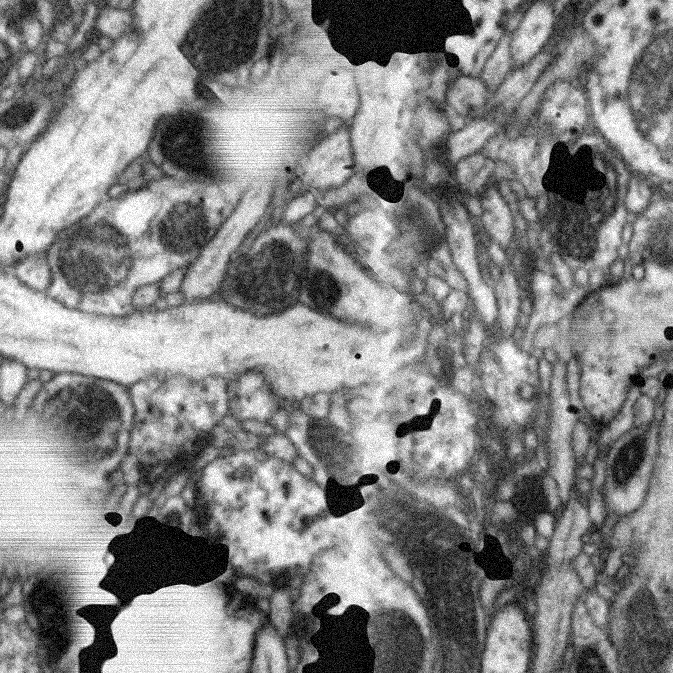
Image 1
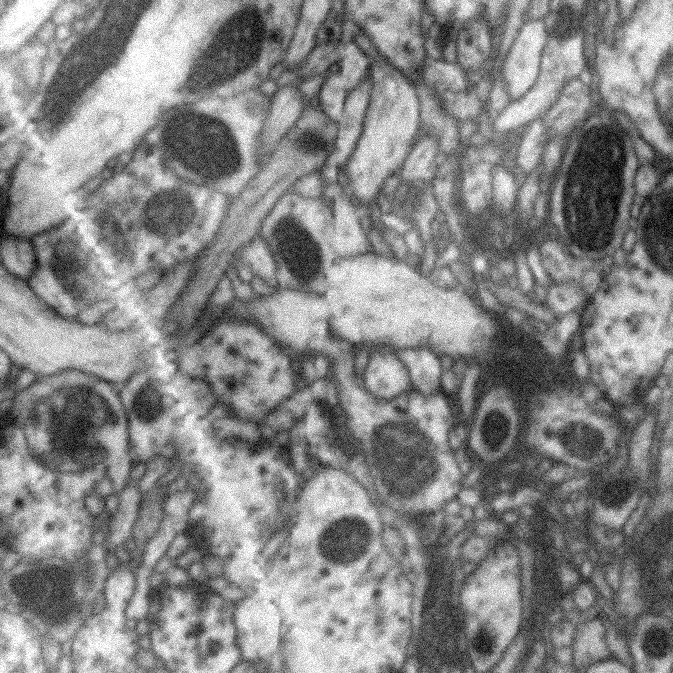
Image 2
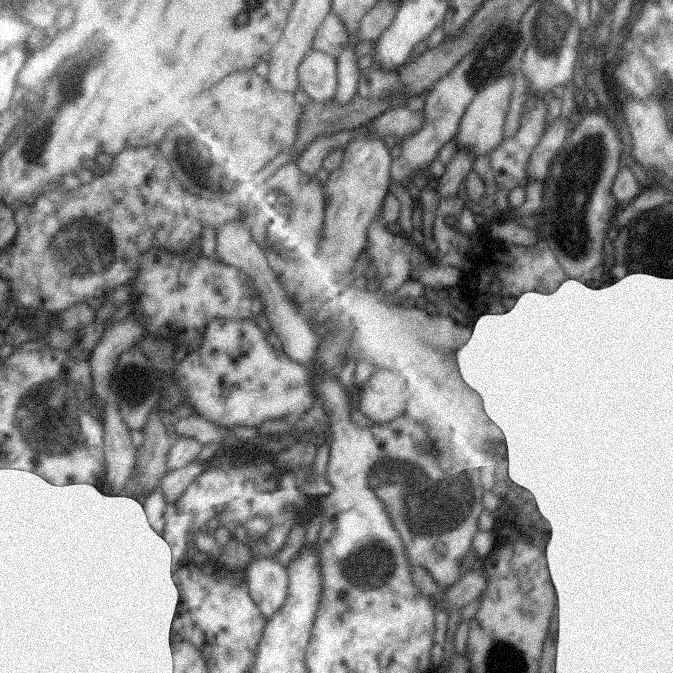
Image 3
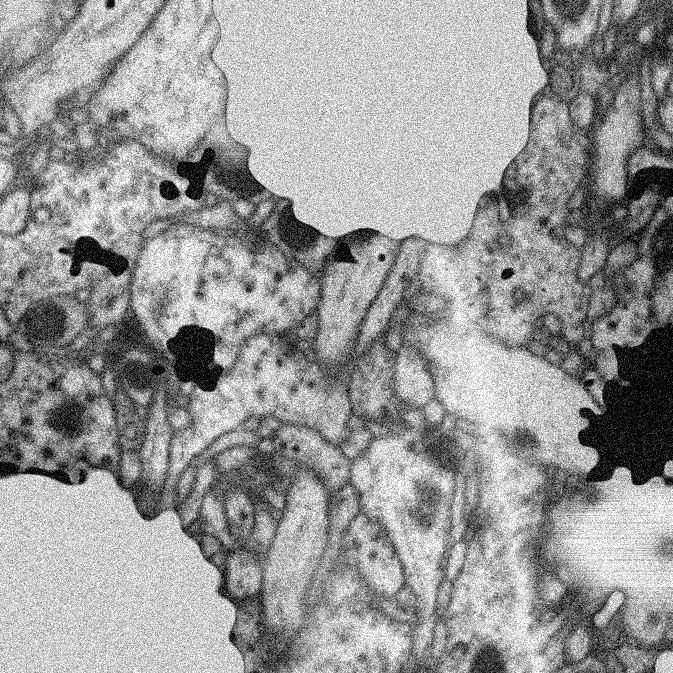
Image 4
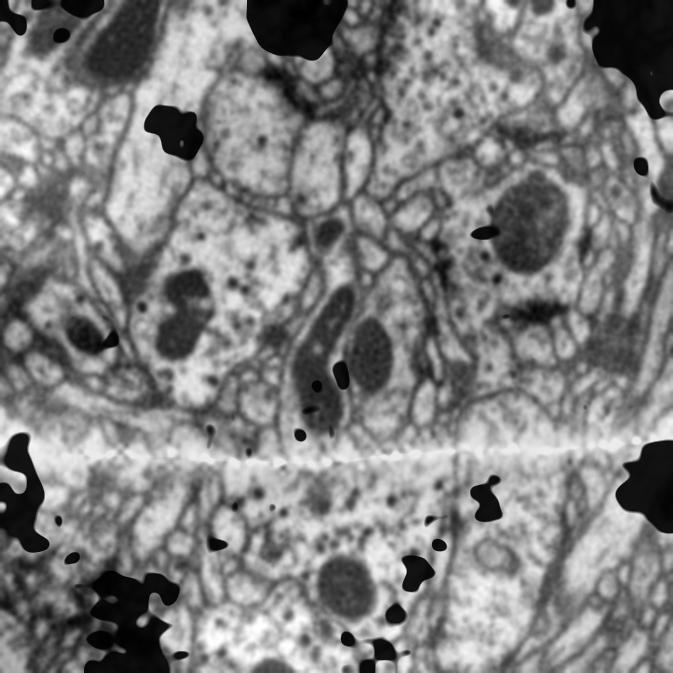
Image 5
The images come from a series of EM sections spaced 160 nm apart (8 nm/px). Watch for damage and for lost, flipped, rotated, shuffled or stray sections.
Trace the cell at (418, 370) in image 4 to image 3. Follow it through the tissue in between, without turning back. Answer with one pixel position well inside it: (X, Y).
(384, 399)

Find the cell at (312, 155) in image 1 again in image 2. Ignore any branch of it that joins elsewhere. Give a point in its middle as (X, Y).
(345, 136)

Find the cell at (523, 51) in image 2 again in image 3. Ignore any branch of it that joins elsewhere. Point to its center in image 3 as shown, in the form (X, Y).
(480, 131)

